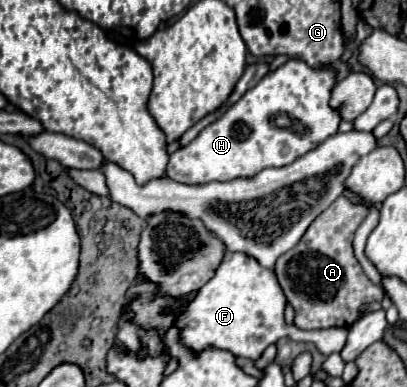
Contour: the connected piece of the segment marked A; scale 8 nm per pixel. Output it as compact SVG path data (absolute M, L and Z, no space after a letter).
M341 195L309 225L305 237L277 259L275 273L289 305L295 309L295 327L305 331L351 327L361 319L363 305L383 299L383 289L363 273L353 255L353 233L365 217L367 209L363 205L353 205Z

